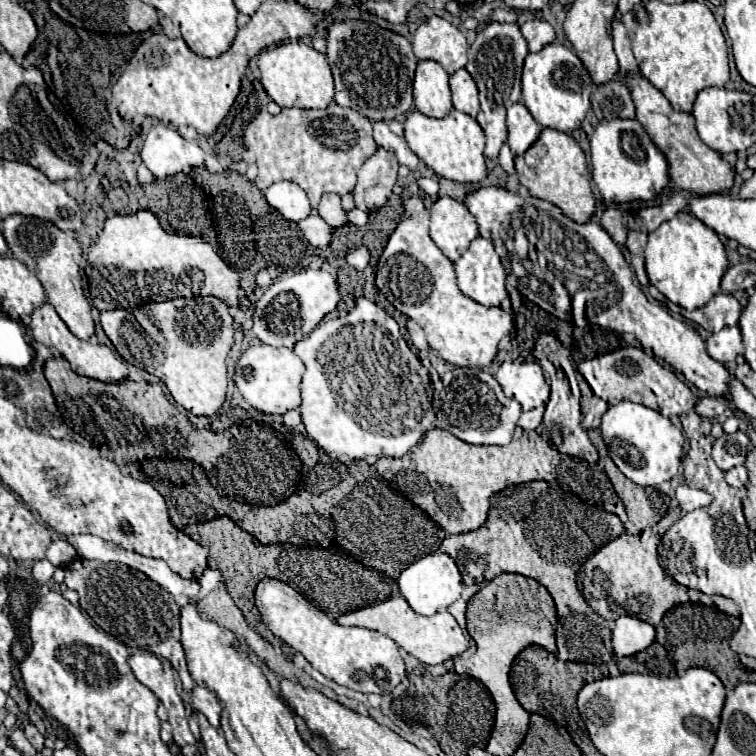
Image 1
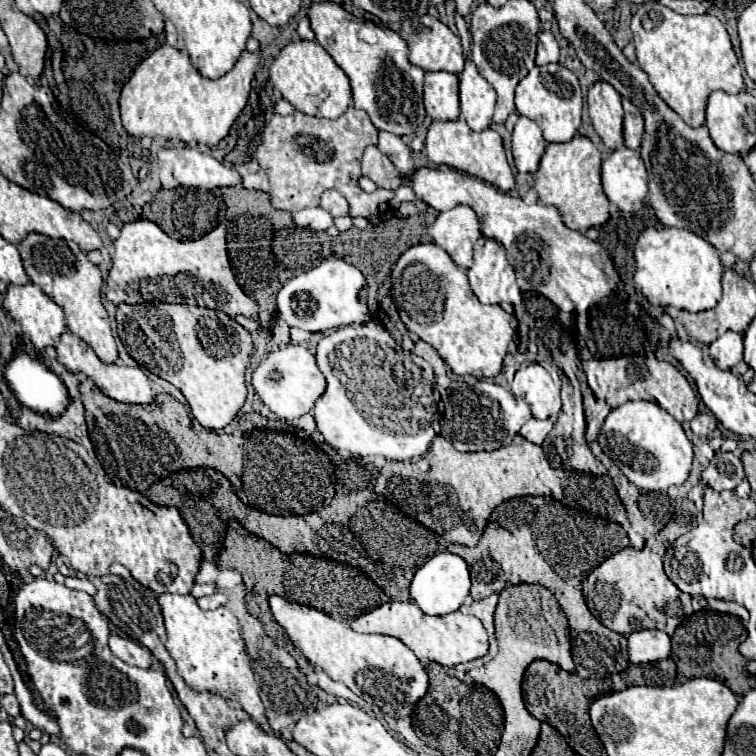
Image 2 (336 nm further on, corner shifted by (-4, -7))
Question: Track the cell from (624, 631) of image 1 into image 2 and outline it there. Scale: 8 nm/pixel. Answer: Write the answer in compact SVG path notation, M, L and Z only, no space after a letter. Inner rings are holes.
M636 631L628 635L630 663L654 663L670 655L670 637L664 631Z

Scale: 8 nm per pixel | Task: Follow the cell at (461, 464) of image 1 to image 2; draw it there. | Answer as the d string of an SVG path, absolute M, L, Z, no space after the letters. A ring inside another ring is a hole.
M516 435L512 441L514 443L496 451L460 453L450 441L436 437L418 463L388 461L376 479L376 493L390 499L408 517L438 533L448 543L460 543L466 547L474 547L480 541L490 513L500 503L524 495L548 495L568 507L616 521L628 531L634 549L644 547L644 539L632 531L616 487L608 475L552 469L540 445L528 443L522 435Z

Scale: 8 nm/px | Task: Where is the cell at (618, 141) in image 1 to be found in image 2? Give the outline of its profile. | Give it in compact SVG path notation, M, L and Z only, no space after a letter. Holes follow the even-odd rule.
M624 145L614 149L602 161L602 187L622 213L640 211L648 195L648 173L640 153Z

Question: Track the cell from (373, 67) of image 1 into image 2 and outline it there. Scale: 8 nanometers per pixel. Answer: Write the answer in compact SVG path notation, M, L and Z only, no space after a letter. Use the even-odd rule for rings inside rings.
M334 1L312 3L306 15L316 41L348 75L352 85L352 105L356 109L364 109L378 131L388 131L394 135L414 133L426 117L422 105L424 71L408 61L410 49L406 41L390 27L384 29L356 17Z

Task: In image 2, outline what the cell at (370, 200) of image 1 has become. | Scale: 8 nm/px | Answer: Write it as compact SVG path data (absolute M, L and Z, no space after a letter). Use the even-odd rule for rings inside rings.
M368 147L364 151L362 175L372 179L378 187L384 187L384 189L396 189L402 185L400 173L378 147Z

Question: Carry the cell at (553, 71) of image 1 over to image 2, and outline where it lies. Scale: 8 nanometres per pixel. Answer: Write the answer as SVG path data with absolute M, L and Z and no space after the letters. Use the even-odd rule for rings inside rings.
M558 63L536 65L516 87L518 113L536 121L544 131L544 139L548 143L566 143L578 133L582 105L584 101L582 101L582 89L578 77L570 69Z

